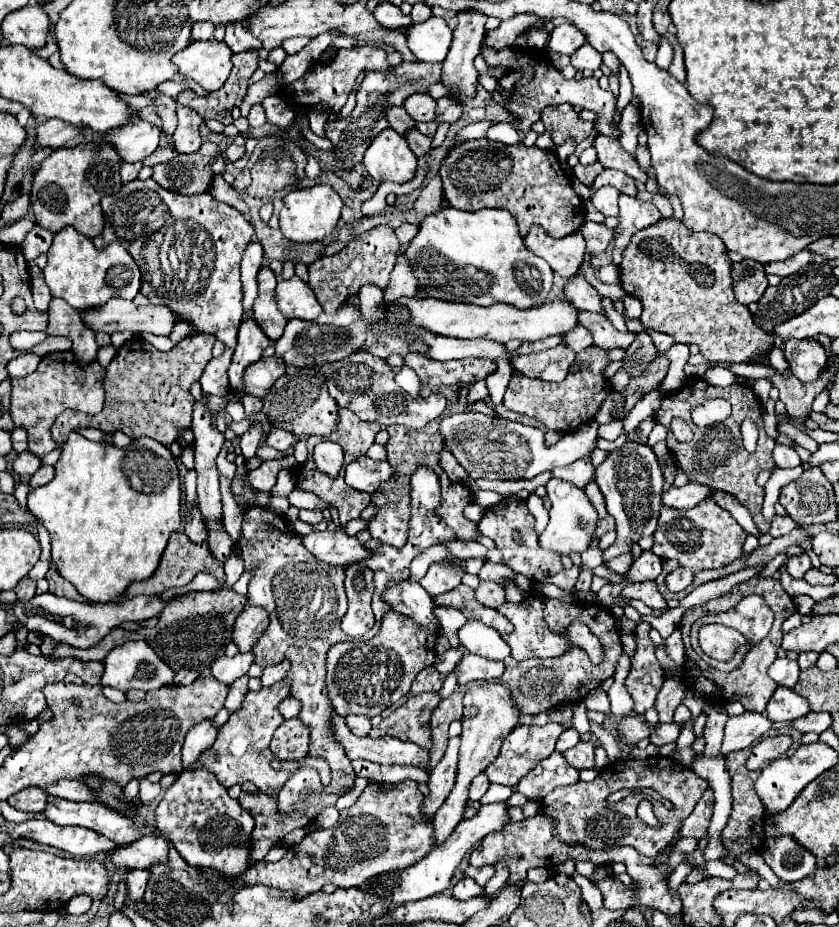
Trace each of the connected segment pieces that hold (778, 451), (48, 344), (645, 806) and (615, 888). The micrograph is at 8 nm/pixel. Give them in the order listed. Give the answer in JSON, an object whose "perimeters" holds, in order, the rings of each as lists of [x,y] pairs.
{"perimeters":[[[[775,445],[772,457],[778,468],[794,468],[802,464],[796,451],[784,445]]],[[[47,337],[43,343],[37,345],[39,355],[47,355],[51,351],[69,351],[71,349],[71,339],[69,337]]],[[[645,799],[645,801],[641,801],[641,805],[639,805],[637,813],[639,813],[639,819],[641,819],[641,821],[645,821],[647,825],[657,825],[657,817],[653,815],[653,807],[651,807],[651,803],[649,803],[647,799]]],[[[605,877],[603,881],[597,883],[597,887],[603,893],[603,901],[605,901],[607,909],[629,909],[629,907],[635,907],[637,883],[627,887],[615,877]]]]}

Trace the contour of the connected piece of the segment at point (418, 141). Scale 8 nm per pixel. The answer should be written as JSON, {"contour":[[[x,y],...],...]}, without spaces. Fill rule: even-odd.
{"contour":[[[413,127],[413,129],[405,135],[405,139],[407,139],[409,147],[417,153],[417,157],[419,157],[421,161],[425,161],[425,159],[429,157],[429,151],[431,151],[431,139],[429,139],[429,137],[421,135],[421,133]]]}

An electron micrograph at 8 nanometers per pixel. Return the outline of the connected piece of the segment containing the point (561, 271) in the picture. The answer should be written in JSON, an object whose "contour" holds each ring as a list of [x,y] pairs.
{"contour":[[[531,227],[529,235],[525,237],[525,245],[535,255],[543,257],[551,265],[551,269],[565,279],[569,279],[579,271],[579,265],[583,263],[583,255],[585,255],[585,239],[581,237],[579,231],[563,239],[553,239],[547,237],[543,229]]]}

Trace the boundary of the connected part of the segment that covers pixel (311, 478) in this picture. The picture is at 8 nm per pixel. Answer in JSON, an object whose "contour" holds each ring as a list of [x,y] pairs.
{"contour":[[[309,455],[309,461],[301,467],[299,479],[297,479],[297,487],[305,489],[305,491],[313,491],[317,497],[329,501],[331,507],[337,507],[339,517],[345,519],[345,523],[357,519],[361,515],[361,511],[369,505],[371,495],[363,493],[363,491],[355,491],[351,489],[345,479],[343,473],[337,475],[337,479],[321,473],[315,469],[313,465],[313,457]]]}

